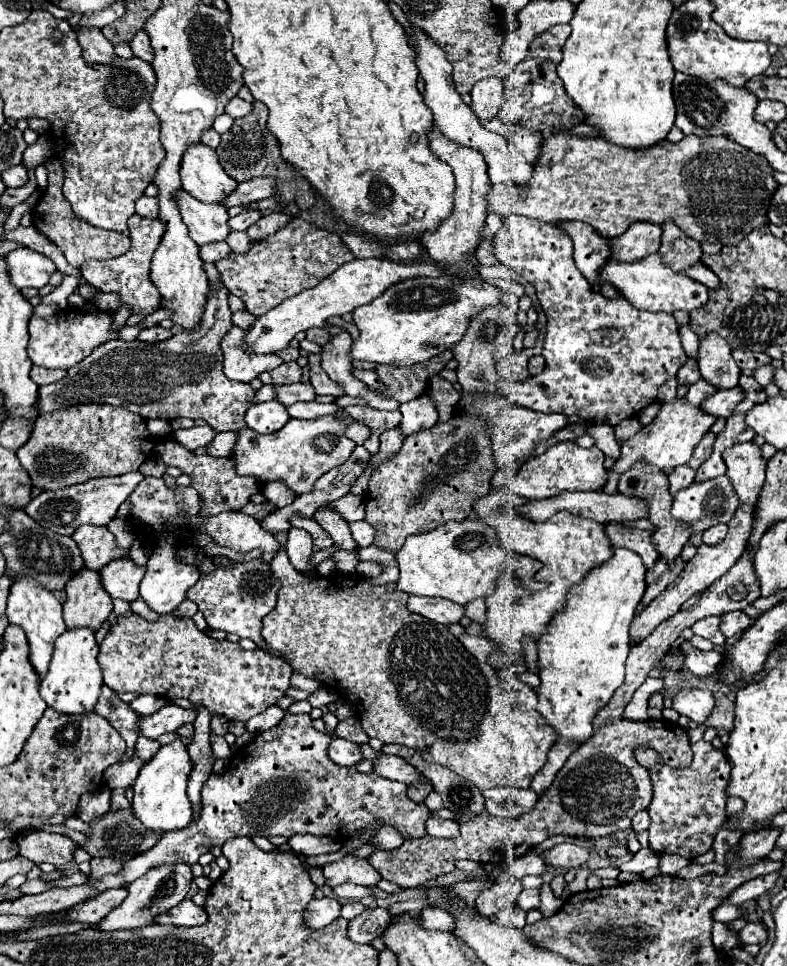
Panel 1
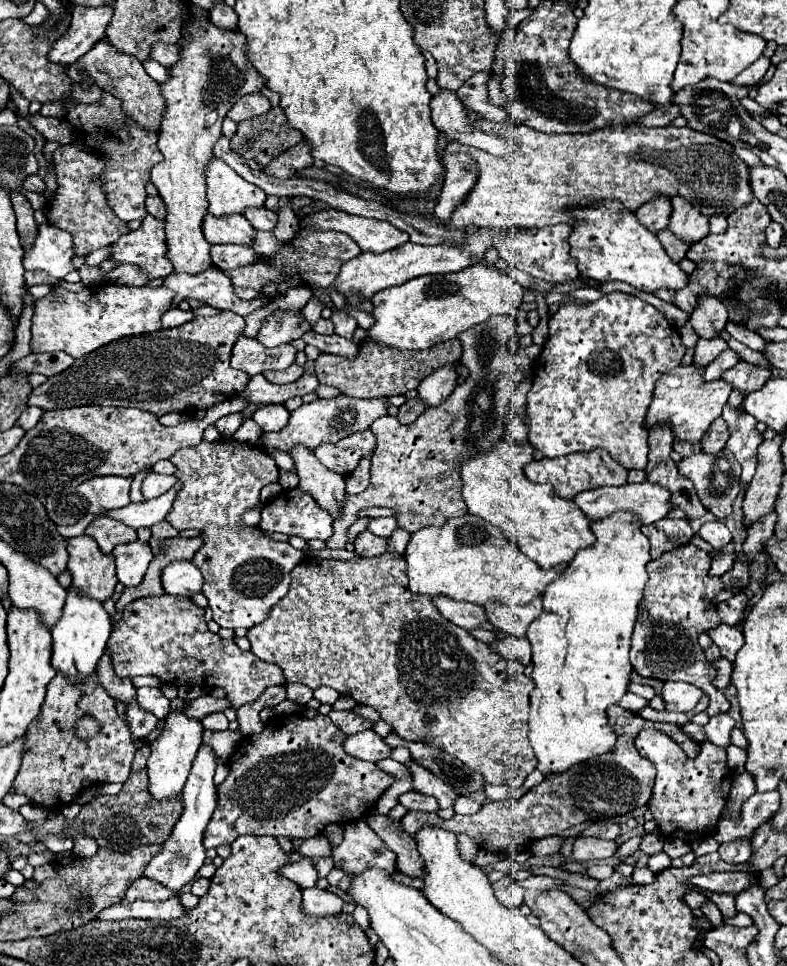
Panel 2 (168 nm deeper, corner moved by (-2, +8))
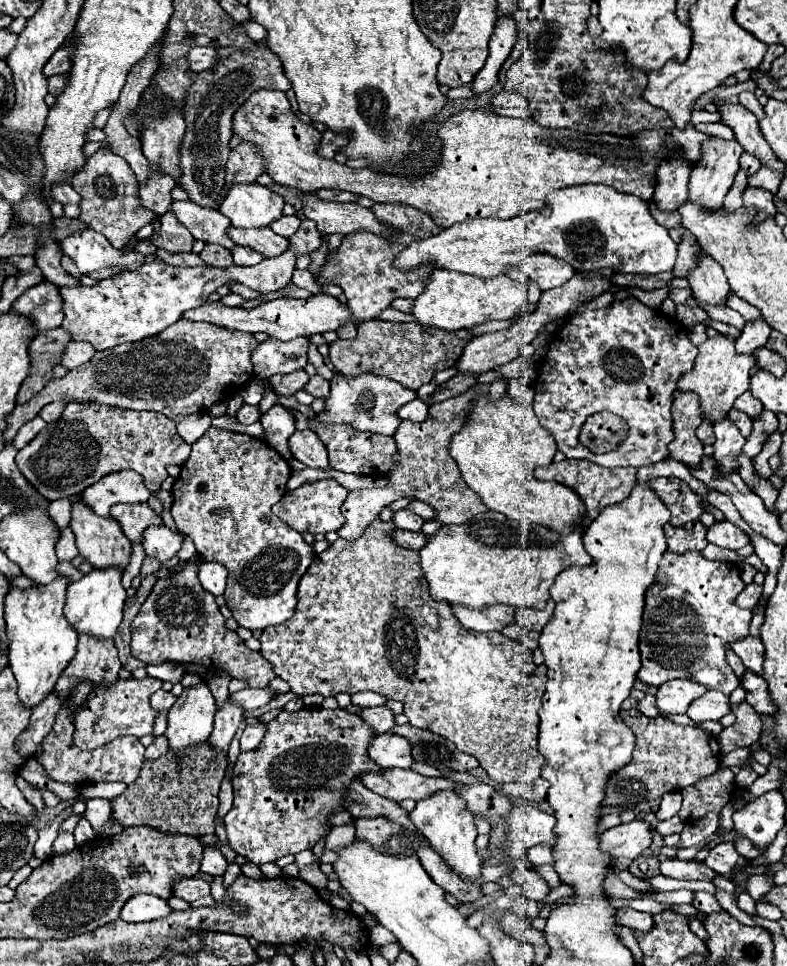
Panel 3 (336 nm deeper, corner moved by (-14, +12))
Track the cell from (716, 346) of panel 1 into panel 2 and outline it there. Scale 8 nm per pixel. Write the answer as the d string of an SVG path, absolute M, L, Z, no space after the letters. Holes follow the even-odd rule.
M703 296L699 300L699 306L693 310L689 324L701 338L719 338L721 332L727 326L727 308L723 302L719 302L713 296Z

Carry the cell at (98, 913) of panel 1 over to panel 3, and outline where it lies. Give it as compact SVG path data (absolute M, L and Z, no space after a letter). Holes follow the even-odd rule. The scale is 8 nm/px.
M183 878L173 886L173 896L179 896L187 902L195 902L201 896L207 896L209 890L209 882L203 878Z

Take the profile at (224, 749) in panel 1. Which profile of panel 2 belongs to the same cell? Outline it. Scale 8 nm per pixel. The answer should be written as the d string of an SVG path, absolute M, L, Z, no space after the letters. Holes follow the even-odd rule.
M209 714L201 720L201 724L207 728L207 730L227 730L229 728L229 720L225 718L225 714Z

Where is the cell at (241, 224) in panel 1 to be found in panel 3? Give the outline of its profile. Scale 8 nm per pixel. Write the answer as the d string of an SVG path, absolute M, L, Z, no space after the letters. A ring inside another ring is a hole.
M283 216L281 220L275 220L275 222L271 224L271 228L273 228L275 234L289 238L289 236L293 236L293 234L297 232L299 224L301 224L301 220L299 220L297 216Z

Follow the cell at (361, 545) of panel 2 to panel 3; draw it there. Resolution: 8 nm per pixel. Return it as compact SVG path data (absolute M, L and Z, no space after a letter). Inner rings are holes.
M397 530L393 538L395 538L395 542L399 542L401 546L411 548L411 550L421 550L423 544L427 544L427 540L429 540L429 536L425 536L423 532L403 532L403 530Z

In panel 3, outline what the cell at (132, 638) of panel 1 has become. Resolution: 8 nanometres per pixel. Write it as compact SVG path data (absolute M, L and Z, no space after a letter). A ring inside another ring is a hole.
M201 560L185 562L179 572L155 582L151 594L131 624L133 656L143 664L195 662L213 672L223 668L233 678L247 680L251 688L265 688L275 678L271 664L259 652L249 650L237 632L225 628L215 596L199 584L199 564Z

